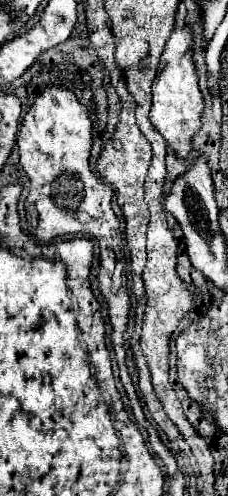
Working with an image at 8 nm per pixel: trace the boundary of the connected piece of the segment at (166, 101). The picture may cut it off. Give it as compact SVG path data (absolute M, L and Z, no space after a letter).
M190 25L174 27L170 33L170 39L166 41L160 65L158 65L158 75L156 83L152 83L152 111L150 111L150 121L152 125L162 133L168 145L176 151L180 159L184 159L190 153L190 141L192 135L200 127L200 115L204 109L202 93L198 89L198 73L196 73L196 63L192 59L194 35Z

